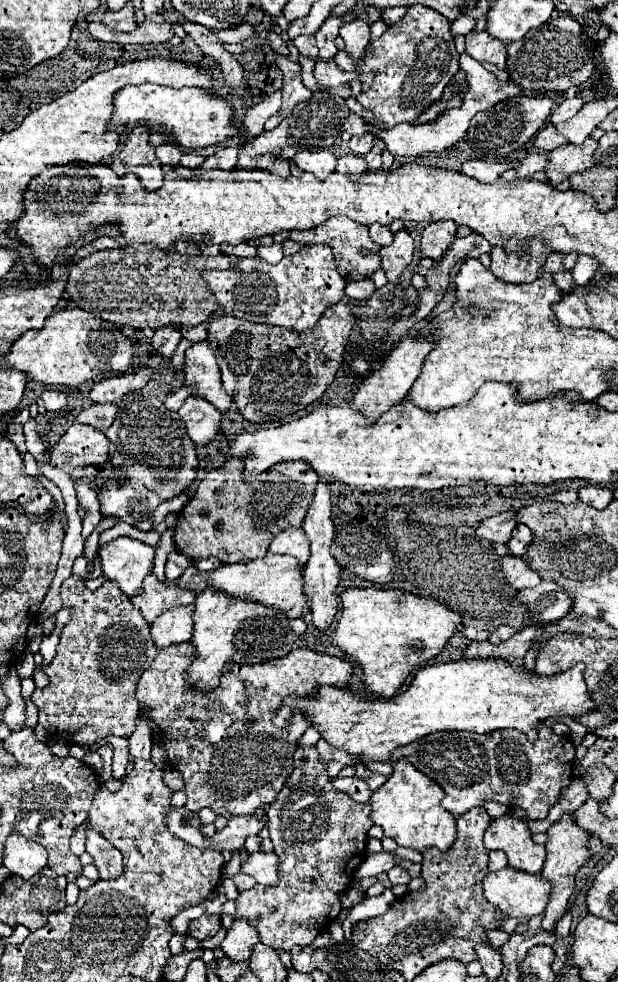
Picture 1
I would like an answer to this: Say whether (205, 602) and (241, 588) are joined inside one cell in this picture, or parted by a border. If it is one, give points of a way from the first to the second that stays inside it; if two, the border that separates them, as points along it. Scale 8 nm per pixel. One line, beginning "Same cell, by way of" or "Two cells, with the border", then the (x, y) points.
Two cells, with the border (196, 595), (204, 592), (207, 588), (216, 588), (227, 596), (255, 601), (263, 604), (263, 606), (279, 609), (288, 616), (288, 619)

